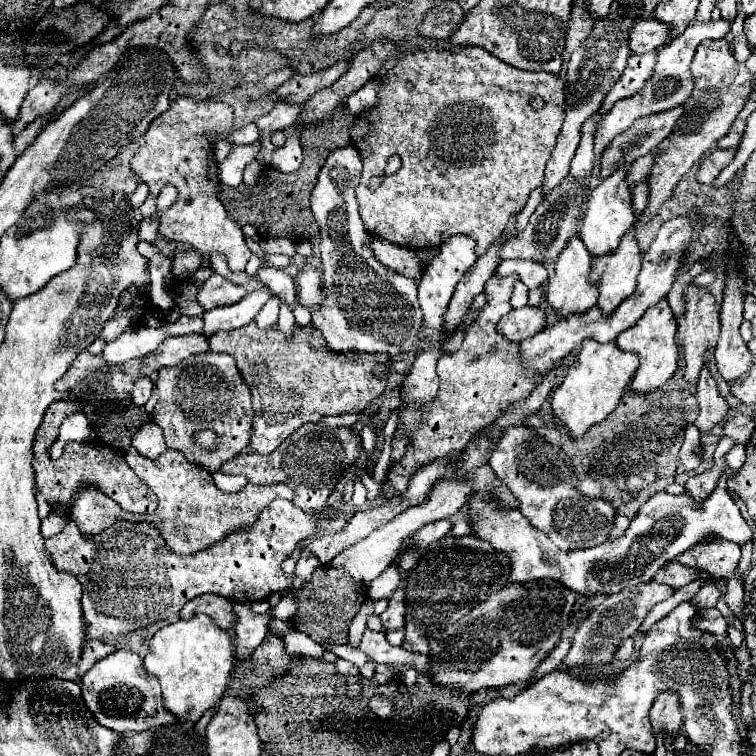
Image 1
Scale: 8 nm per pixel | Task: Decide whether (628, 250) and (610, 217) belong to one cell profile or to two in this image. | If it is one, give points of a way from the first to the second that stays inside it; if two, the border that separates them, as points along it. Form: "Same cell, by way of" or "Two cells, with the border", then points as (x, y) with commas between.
Two cells, with the border (593, 261), (596, 261), (600, 256), (605, 256), (617, 250), (620, 240), (626, 235), (626, 232), (633, 230)

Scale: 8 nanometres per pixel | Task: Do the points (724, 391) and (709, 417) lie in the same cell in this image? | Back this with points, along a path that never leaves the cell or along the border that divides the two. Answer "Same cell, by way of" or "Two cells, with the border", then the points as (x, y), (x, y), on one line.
Two cells, with the border (697, 383), (701, 371), (708, 369), (709, 375), (716, 379), (718, 394), (725, 398), (726, 402), (733, 409)

